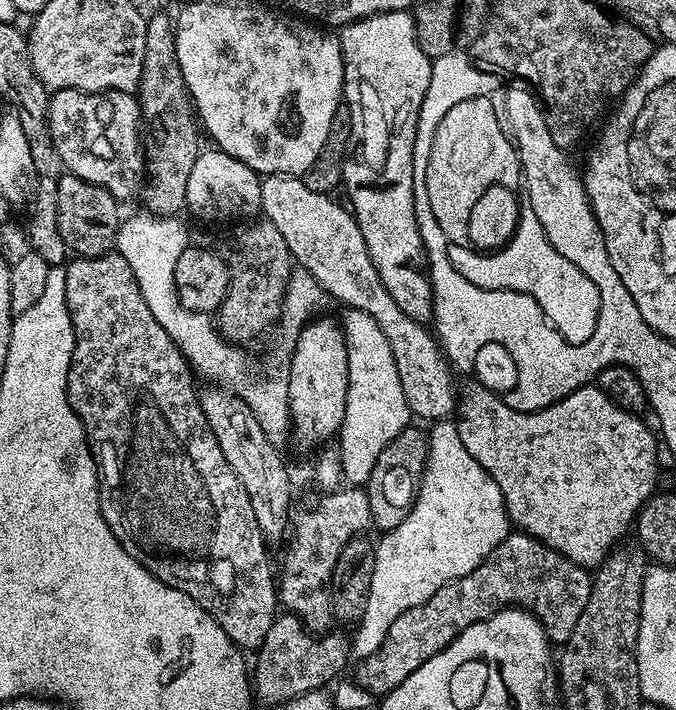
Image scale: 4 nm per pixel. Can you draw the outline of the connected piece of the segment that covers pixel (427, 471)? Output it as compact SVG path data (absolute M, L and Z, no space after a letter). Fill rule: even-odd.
M440 422L435 425L436 429L431 429L428 432L428 461L424 467L424 473L420 479L420 490L416 493L416 503L413 504L410 514L404 519L398 527L392 532L383 533L384 540L376 540L374 547L376 549L376 573L374 578L370 578L370 598L366 598L366 610L362 614L362 618L358 622L356 633L351 633L350 636L350 656L353 661L359 662L366 659L371 652L380 647L380 643L386 638L386 634L390 630L390 626L394 626L394 618L398 618L398 614L406 614L406 610L410 610L414 606L422 606L429 600L435 592L442 586L446 586L448 581L462 578L464 573L469 572L475 565L481 563L482 558L487 557L489 551L496 547L497 543L504 539L506 535L506 517L508 511L504 505L502 498L502 490L496 489L494 478L488 476L488 471L485 468L480 468L478 462L474 462L470 458L470 454L464 451L462 446L462 438L456 436L455 425L450 422Z

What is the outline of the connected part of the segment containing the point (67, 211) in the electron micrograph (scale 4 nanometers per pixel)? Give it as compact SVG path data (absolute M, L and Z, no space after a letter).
M71 174L61 175L56 191L58 198L58 231L62 233L62 242L69 253L77 257L105 256L116 247L116 231L120 229L121 201L114 199L102 186L86 182Z

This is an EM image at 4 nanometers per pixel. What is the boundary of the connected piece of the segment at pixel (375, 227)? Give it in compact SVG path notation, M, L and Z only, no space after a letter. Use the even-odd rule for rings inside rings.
M411 11L403 12L379 12L373 16L367 16L356 21L355 24L346 24L339 29L340 49L344 59L344 95L343 103L350 110L352 119L352 142L348 150L348 156L344 159L344 182L343 187L348 188L348 196L352 199L351 211L356 217L358 226L362 230L362 238L366 238L366 250L370 250L370 258L378 270L378 278L382 278L382 286L390 290L390 298L402 306L410 318L418 323L427 325L432 318L432 281L428 279L428 254L424 251L424 243L420 237L420 227L414 214L414 138L418 126L418 110L422 110L422 98L426 94L426 86L430 86L430 70L432 60L418 46L416 37L416 21Z

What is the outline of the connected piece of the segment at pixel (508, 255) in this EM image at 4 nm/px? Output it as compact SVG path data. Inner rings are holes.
M520 206L520 221L514 234L503 248L493 254L483 254L451 244L448 248L448 257L454 270L458 270L458 274L462 274L462 278L468 284L489 288L495 292L506 292L506 286L516 286L516 292L528 294L536 305L543 305L548 309L548 314L552 316L553 321L560 322L559 329L563 330L568 339L573 340L575 344L586 342L590 334L594 334L600 309L600 295L595 289L585 288L582 270L572 268L572 264L565 262L562 254L558 254L554 246L550 246L546 234L540 233L540 224L536 224L536 216L532 216L532 208ZM528 264L534 264L532 268L538 270L546 266L544 276L540 278L538 274L536 278L534 274L532 276L522 274L522 266L528 268Z

